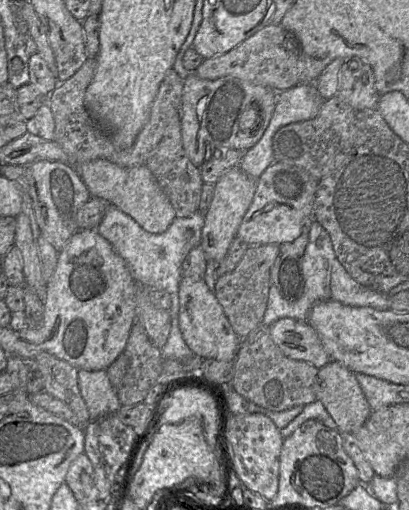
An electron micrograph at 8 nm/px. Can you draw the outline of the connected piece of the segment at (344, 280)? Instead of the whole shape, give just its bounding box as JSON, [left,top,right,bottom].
[330,258,389,309]

